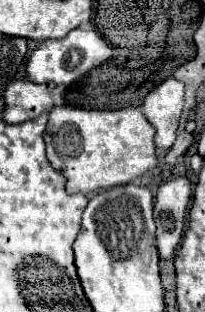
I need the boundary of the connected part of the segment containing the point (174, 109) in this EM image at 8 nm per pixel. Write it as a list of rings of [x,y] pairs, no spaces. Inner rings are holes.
[[[175,77],[165,79],[155,87],[143,101],[143,113],[149,123],[157,129],[155,145],[159,149],[169,149],[175,141],[175,131],[179,125],[183,109],[183,83]]]

